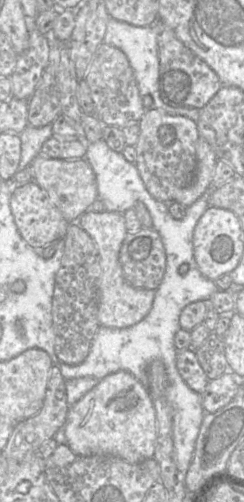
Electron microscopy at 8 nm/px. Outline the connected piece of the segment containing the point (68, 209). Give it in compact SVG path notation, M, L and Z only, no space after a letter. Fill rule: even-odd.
M40 153L30 167L33 181L47 192L51 203L68 223L77 223L80 216L88 211L89 206L97 199L95 174L85 158L51 159Z

